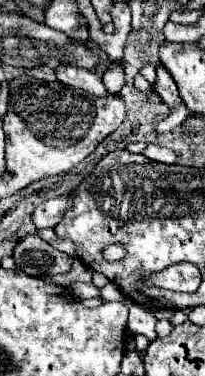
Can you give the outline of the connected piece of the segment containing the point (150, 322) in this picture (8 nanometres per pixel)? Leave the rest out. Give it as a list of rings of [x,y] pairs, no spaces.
[[[126,300],[128,308],[130,308],[130,320],[128,320],[128,330],[132,336],[136,334],[144,334],[148,340],[156,338],[156,318],[150,310],[146,310],[144,306],[138,306],[130,300]]]

